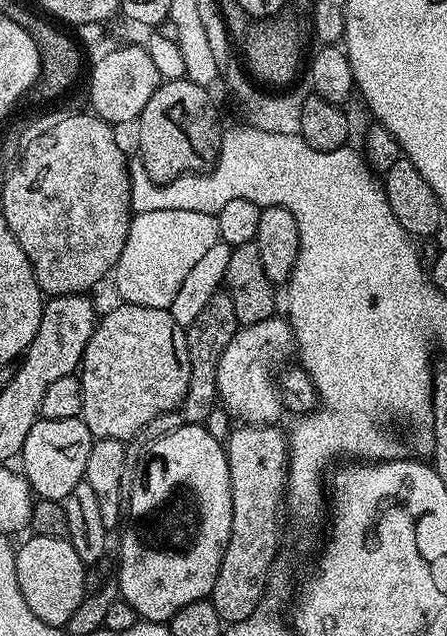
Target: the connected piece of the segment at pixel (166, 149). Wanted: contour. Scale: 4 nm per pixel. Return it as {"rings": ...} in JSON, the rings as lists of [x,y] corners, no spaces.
{"rings":[[[191,78],[164,80],[146,102],[138,119],[140,125],[139,163],[156,184],[165,184],[191,172],[212,167],[220,152],[220,112],[212,96]]]}

